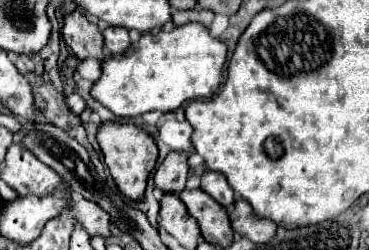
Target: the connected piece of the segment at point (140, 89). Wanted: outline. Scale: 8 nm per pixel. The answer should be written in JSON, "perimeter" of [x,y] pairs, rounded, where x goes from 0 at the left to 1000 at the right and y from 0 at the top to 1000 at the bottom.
{"perimeter":[[[501,96],[469,128],[398,128],[333,216],[274,248],[274,304],[247,352],[247,384],[312,464],[382,464],[409,440],[469,448],[501,400],[566,392],[599,336],[615,184],[566,144],[545,96]]]}

